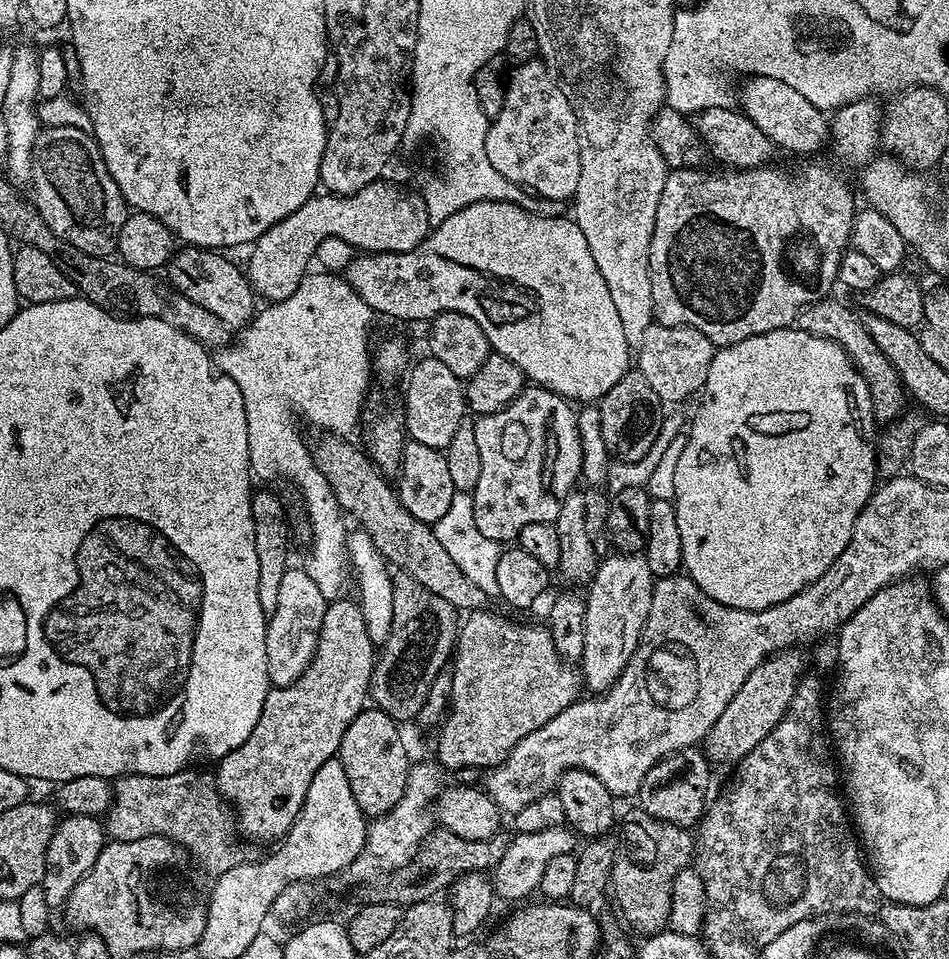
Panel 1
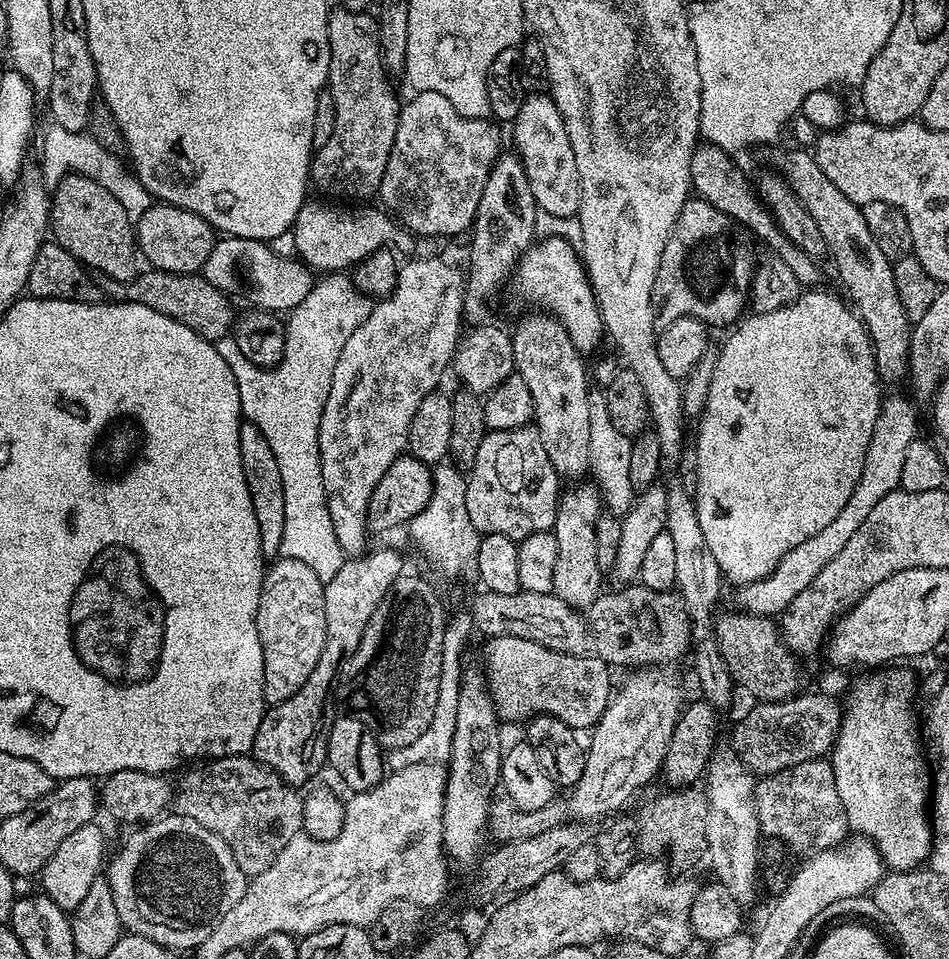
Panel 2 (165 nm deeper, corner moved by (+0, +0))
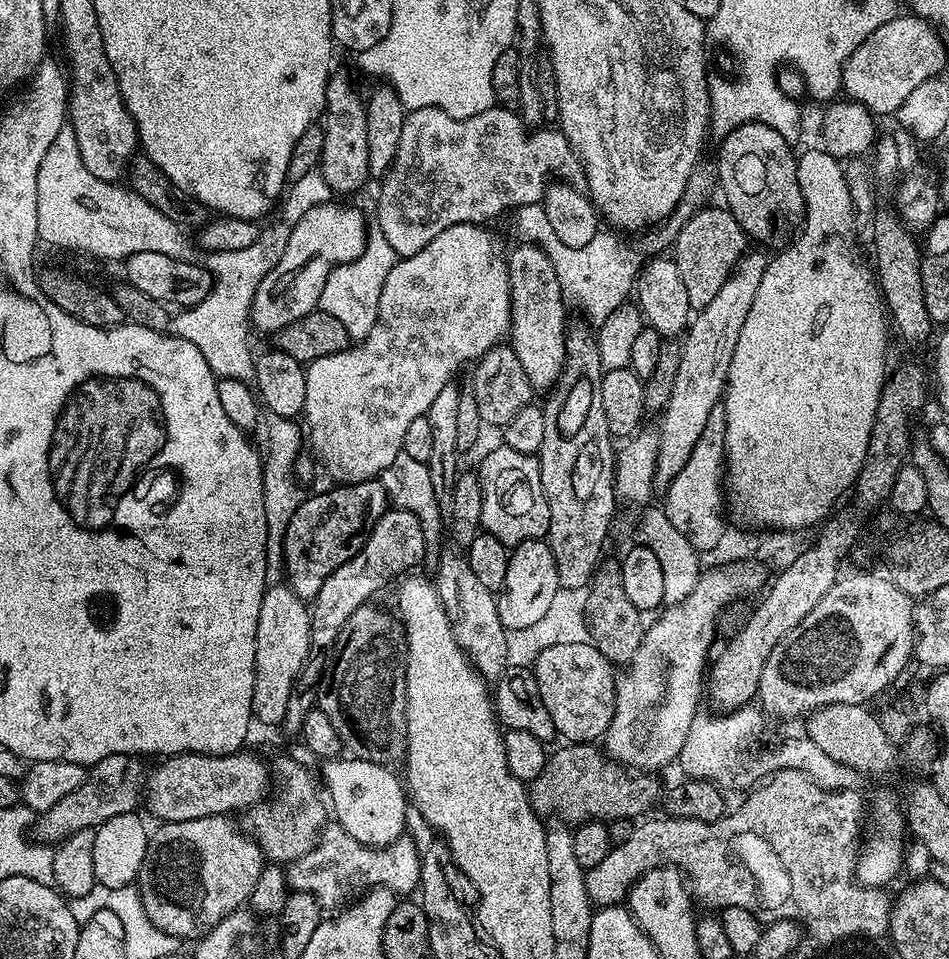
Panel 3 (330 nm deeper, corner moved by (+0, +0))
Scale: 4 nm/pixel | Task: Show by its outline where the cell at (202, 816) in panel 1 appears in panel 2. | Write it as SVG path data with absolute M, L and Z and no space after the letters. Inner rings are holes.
M251 755L218 756L207 761L205 768L197 772L188 772L184 776L184 789L174 796L175 815L194 818L194 822L202 822L206 830L214 830L226 846L230 846L230 854L234 854L234 862L238 862L241 870L248 877L262 874L281 854L290 838L303 829L304 801L301 793L293 785L285 784L284 780L273 768L259 764Z

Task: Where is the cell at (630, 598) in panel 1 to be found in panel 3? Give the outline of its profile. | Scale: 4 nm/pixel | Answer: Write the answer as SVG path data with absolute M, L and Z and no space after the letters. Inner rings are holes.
M745 251L726 282L722 282L722 290L718 290L714 298L710 298L710 306L699 309L691 317L682 337L682 362L678 366L678 378L674 378L670 402L666 402L659 417L660 449L655 483L657 489L667 489L678 470L682 470L686 458L690 458L690 450L694 450L694 442L698 442L698 438L702 438L702 430L706 430L708 415L721 403L724 384L728 381L730 358L734 358L734 346L738 346L738 334L742 334L742 322L746 322L746 314L750 314L754 290L758 290L758 282L762 282L762 274L770 259L767 251L756 251L760 252Z

